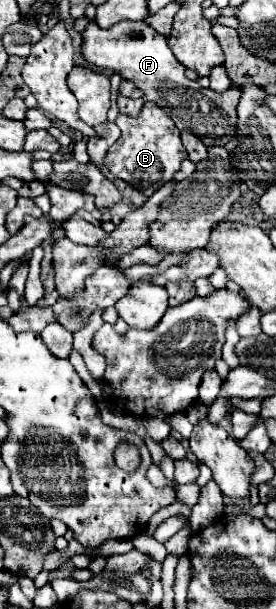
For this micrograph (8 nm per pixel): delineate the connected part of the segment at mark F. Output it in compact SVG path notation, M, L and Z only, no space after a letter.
M95 21L89 23L89 27L83 31L83 57L101 67L101 69L109 69L111 73L119 73L125 79L131 79L139 89L143 89L145 93L145 101L155 101L159 107L163 107L167 111L167 115L175 121L175 125L179 129L189 129L193 131L193 135L197 135L207 147L211 145L225 145L229 143L229 139L233 139L237 133L237 111L235 111L235 103L233 103L233 91L239 89L227 89L223 93L215 93L213 89L205 89L199 87L197 81L189 79L185 75L185 67L175 59L173 51L167 45L167 39L163 35L159 35L157 31L153 31L147 23L117 23L117 27L111 29L101 29Z

